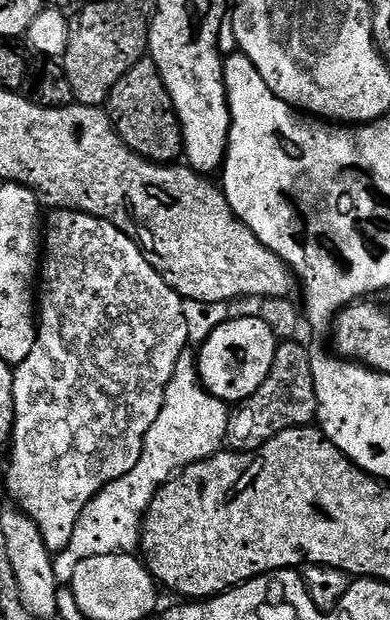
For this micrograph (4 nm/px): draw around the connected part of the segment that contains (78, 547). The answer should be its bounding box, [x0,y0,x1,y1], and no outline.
[54,351,230,583]

